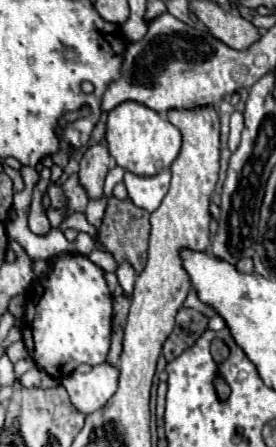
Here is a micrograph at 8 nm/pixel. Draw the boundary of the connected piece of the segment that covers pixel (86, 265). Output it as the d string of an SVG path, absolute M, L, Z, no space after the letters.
M74 251L56 255L50 261L50 273L38 279L36 289L30 293L24 317L24 345L48 375L62 379L82 363L102 363L110 349L112 329L112 295L104 271L86 255Z

